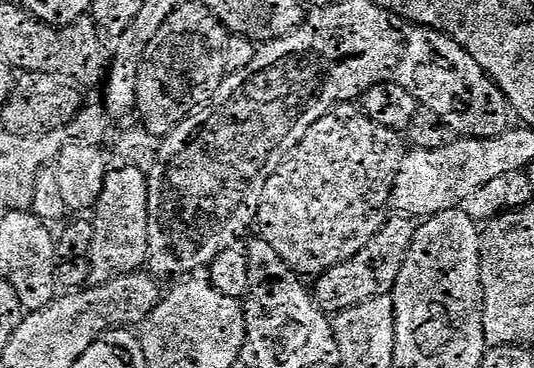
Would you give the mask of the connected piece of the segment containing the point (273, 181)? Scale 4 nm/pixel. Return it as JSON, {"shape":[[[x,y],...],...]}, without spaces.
{"shape":[[[358,104],[336,105],[305,131],[305,139],[295,145],[295,150],[273,171],[269,183],[265,183],[261,207],[255,216],[258,236],[304,279],[317,278],[337,267],[337,263],[353,259],[387,223],[404,152],[404,138],[394,129],[381,125]]]}

